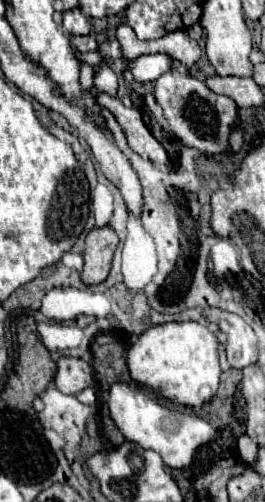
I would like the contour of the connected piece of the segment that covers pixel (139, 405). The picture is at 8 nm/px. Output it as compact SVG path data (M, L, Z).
M115 383L111 387L109 411L111 411L113 423L117 425L117 429L123 433L123 437L127 441L133 441L133 443L141 445L143 449L151 449L151 451L159 453L163 463L171 469L187 469L193 463L195 453L203 445L215 441L215 437L217 437L217 429L211 427L201 417L171 411L171 409L159 405L157 401L153 401L151 397L147 397L143 391L129 389L125 383Z

